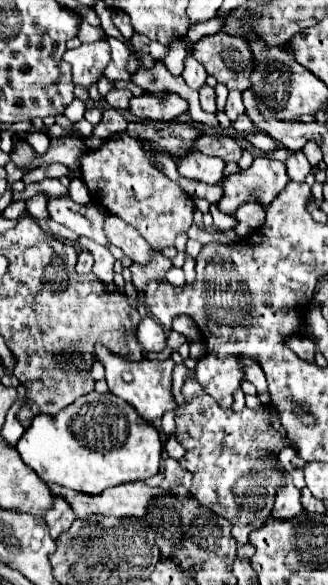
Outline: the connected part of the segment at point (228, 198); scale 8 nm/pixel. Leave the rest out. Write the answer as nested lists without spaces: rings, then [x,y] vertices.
[[[255,157],[247,171],[239,171],[229,179],[221,181],[223,199],[217,207],[233,215],[243,203],[269,205],[289,183],[283,161],[271,161],[265,157]]]

